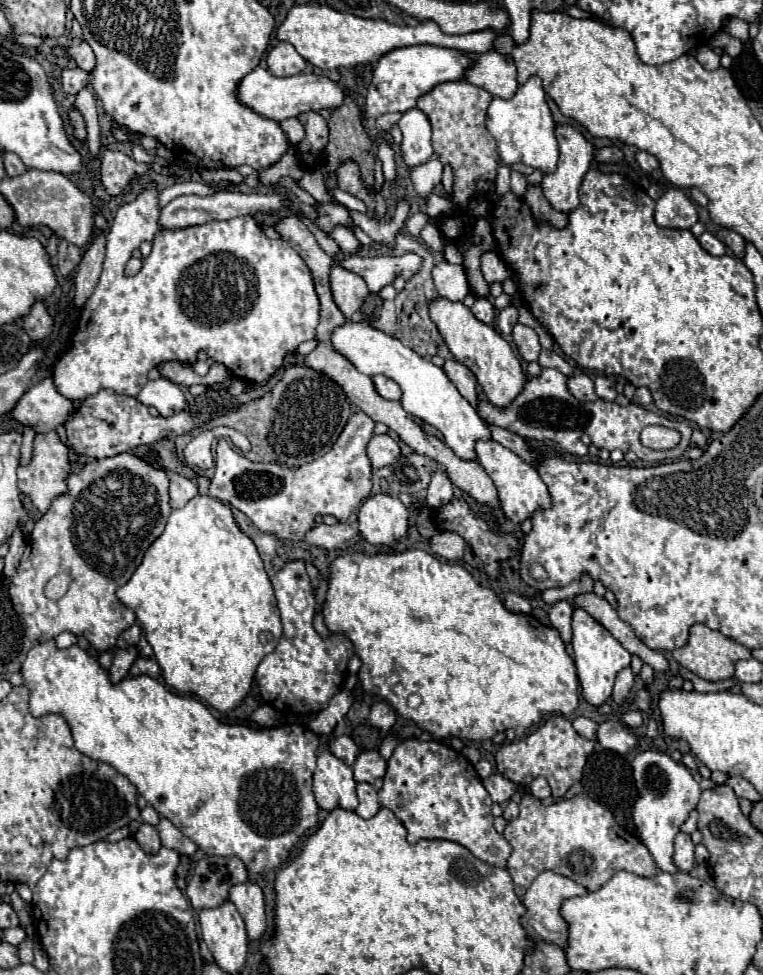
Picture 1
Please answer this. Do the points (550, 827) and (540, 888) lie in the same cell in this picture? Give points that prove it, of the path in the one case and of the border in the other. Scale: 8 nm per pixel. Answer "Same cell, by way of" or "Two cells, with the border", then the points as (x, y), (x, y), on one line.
Two cells, with the border (522, 898), (531, 886), (531, 883), (543, 871), (554, 871), (559, 875), (569, 877), (569, 879), (573, 879), (579, 885), (586, 887), (588, 892)

